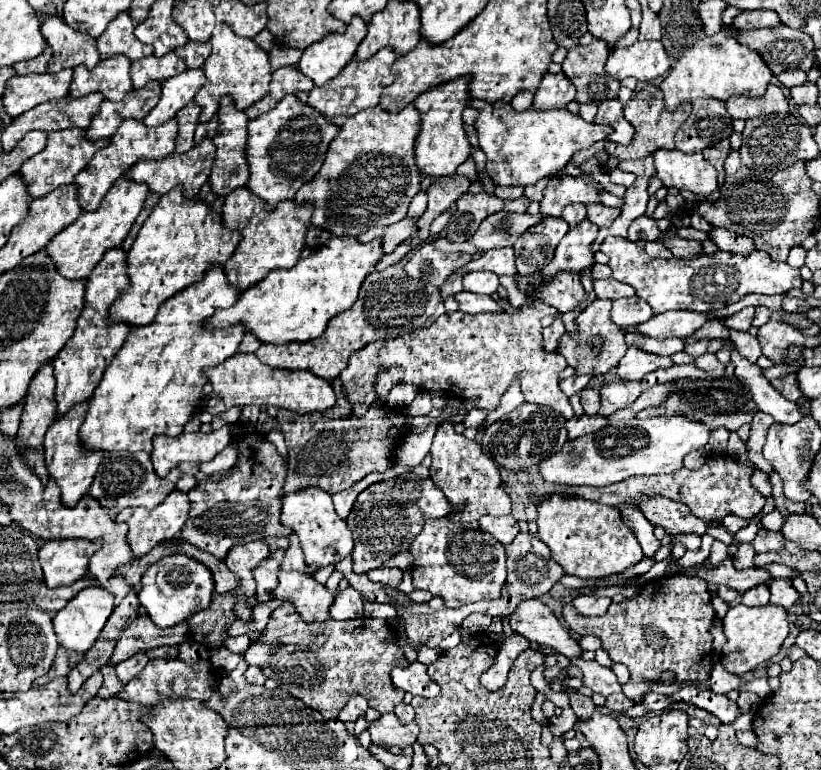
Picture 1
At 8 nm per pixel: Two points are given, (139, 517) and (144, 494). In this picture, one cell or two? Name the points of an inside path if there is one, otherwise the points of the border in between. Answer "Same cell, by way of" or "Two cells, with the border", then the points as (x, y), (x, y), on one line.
Two cells, with the border (116, 513), (130, 507), (156, 508), (166, 500), (166, 497), (171, 492), (176, 490)

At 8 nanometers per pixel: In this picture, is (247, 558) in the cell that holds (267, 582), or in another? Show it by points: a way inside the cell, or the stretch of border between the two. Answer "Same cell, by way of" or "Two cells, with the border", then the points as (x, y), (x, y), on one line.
Two cells, with the border (256, 603), (256, 582), (253, 570), (270, 553)

